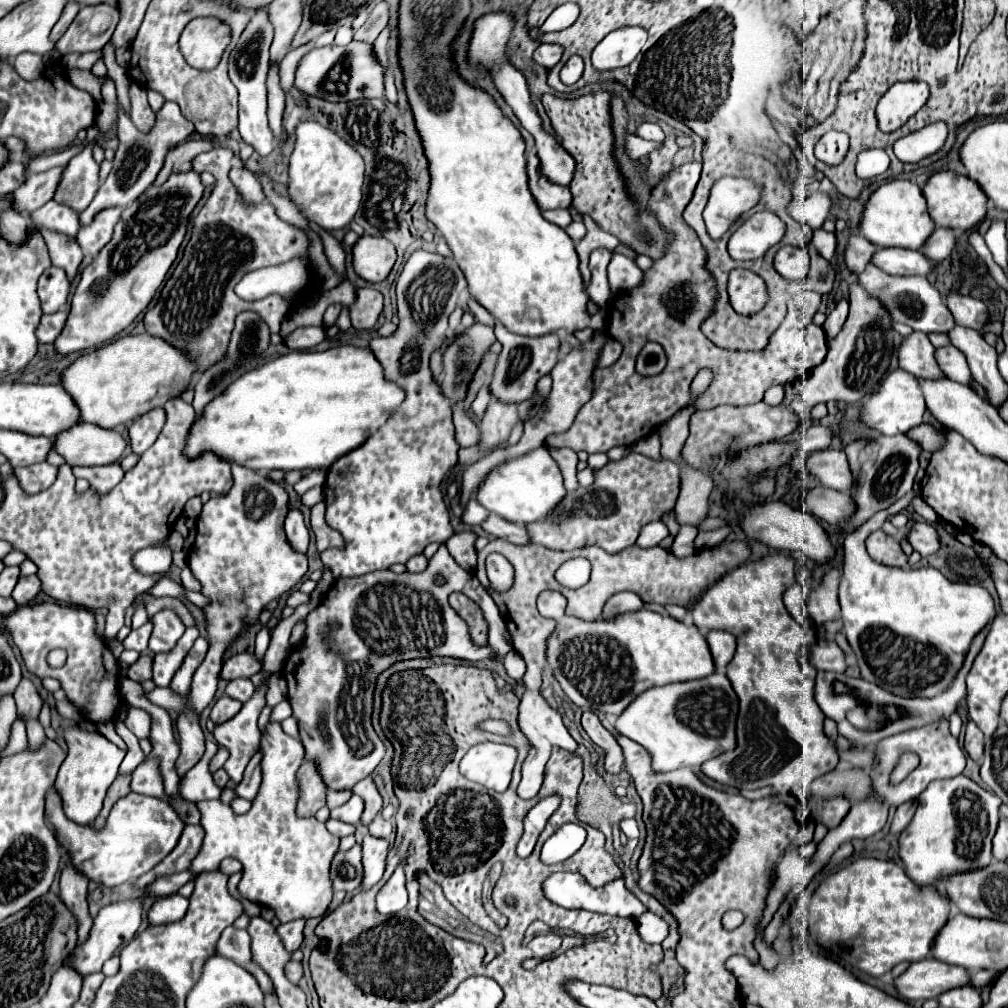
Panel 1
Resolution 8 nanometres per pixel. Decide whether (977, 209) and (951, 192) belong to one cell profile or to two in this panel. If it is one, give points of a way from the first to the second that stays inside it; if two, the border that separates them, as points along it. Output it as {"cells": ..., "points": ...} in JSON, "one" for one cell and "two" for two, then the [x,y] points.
{"cells":"one","points":[[962,200]]}

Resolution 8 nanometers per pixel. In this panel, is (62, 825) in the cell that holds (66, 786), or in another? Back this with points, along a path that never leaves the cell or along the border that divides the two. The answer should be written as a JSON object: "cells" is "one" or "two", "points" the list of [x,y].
{"cells":"two","points":[[53,789],[55,792],[58,792],[62,800],[63,812],[69,820],[77,824],[92,825]]}

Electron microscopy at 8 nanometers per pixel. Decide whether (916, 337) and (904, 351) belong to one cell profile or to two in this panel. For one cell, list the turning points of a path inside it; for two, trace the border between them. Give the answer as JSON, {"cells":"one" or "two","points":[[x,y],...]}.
{"cells":"one","points":[[915,348]]}

